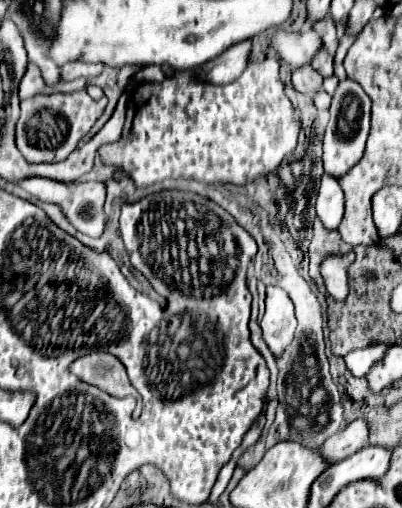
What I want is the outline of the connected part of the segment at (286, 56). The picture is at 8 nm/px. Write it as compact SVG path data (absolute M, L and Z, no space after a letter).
M310 29L306 33L286 33L278 31L272 37L272 47L278 53L280 59L288 61L292 67L304 67L312 63L312 55L316 55L316 49L322 49L322 37Z

